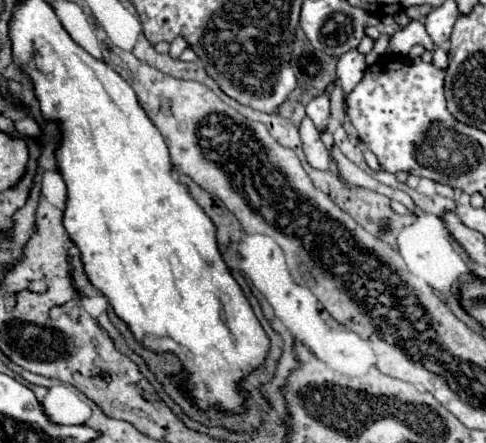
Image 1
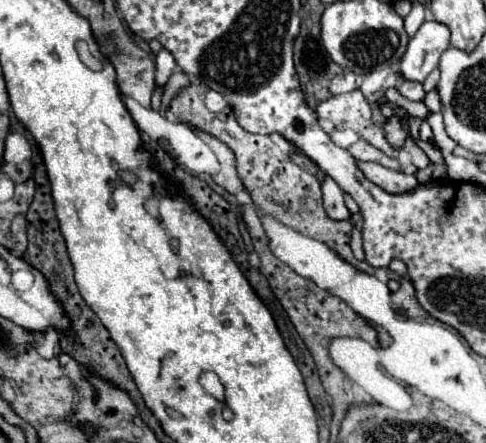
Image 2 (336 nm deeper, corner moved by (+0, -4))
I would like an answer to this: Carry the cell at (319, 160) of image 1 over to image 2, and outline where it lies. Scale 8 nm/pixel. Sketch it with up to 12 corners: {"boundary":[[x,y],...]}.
{"boundary":[[330,176],[322,182],[324,210],[332,220],[348,220],[344,192]]}

